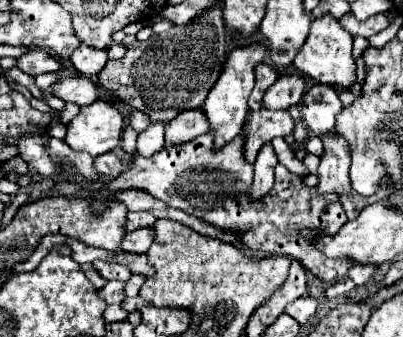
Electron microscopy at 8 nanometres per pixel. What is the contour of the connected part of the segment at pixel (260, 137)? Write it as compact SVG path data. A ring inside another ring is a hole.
M255 110L247 114L245 120L245 144L243 144L243 154L247 162L253 162L257 152L269 144L277 136L287 136L293 132L293 120L287 110Z

